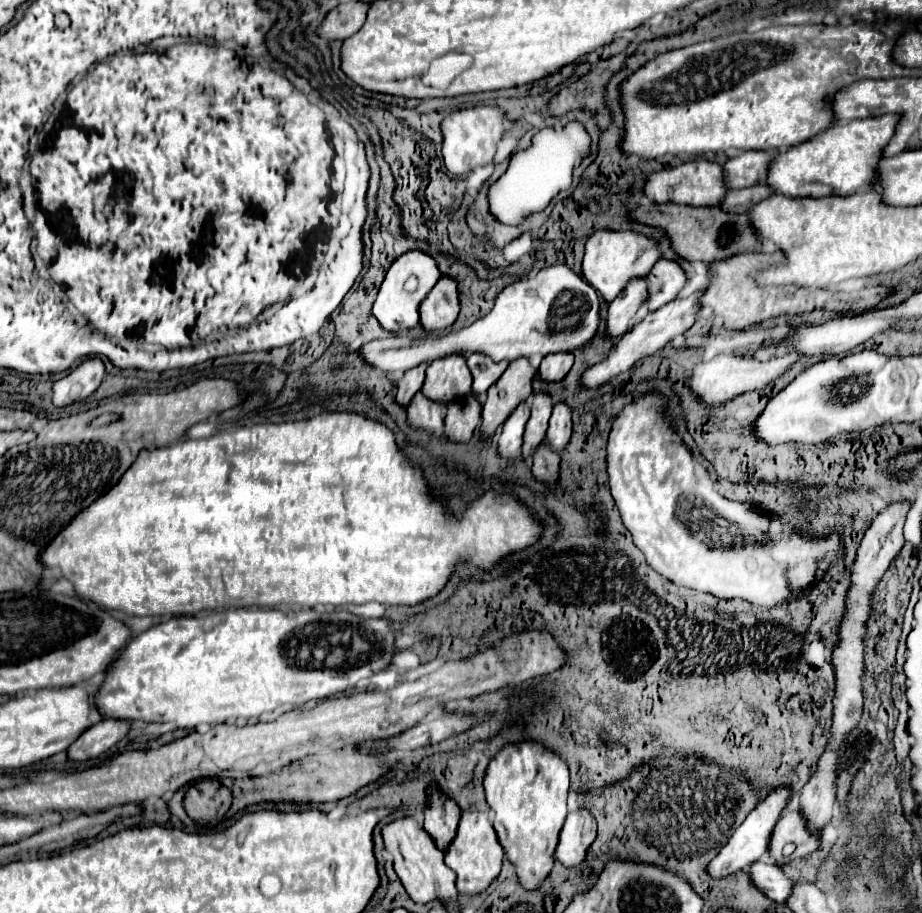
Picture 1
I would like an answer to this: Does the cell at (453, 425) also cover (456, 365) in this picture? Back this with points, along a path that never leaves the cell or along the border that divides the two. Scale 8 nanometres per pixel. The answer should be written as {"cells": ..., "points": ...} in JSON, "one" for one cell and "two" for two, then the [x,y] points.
{"cells":"two","points":[[447,404],[464,400],[465,398],[467,398],[468,395],[472,394]]}

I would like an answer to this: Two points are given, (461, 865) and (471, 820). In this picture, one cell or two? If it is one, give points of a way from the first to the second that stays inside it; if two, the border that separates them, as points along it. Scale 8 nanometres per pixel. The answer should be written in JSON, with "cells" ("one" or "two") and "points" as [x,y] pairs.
{"cells":"one","points":[[464,859]]}

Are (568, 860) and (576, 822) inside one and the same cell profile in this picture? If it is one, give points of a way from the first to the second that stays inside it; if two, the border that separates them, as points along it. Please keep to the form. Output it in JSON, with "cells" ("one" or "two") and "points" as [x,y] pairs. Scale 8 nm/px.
{"cells":"one","points":[[571,841]]}

